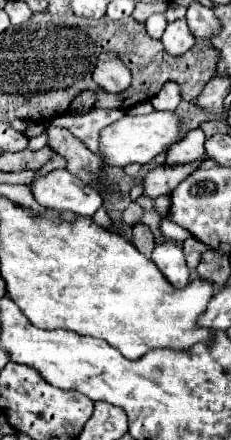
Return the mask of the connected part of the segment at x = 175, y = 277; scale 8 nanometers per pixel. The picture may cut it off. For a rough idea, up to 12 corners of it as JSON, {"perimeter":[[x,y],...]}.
{"perimeter":[[180,244],[154,248],[152,262],[174,288],[186,288],[190,270]]}

